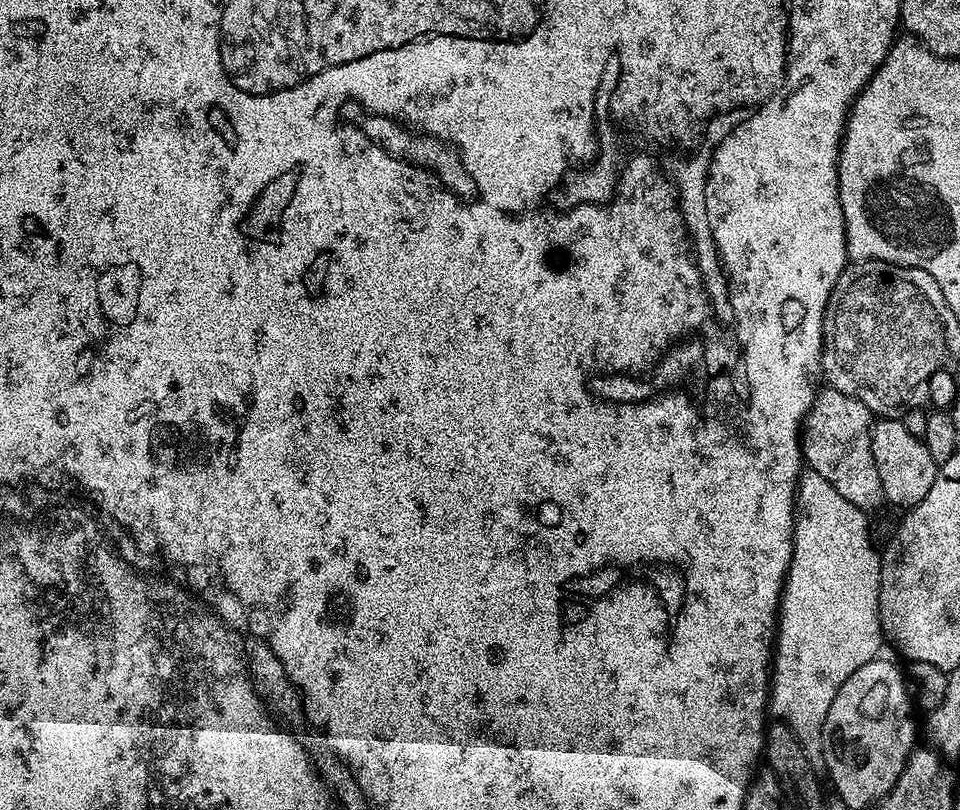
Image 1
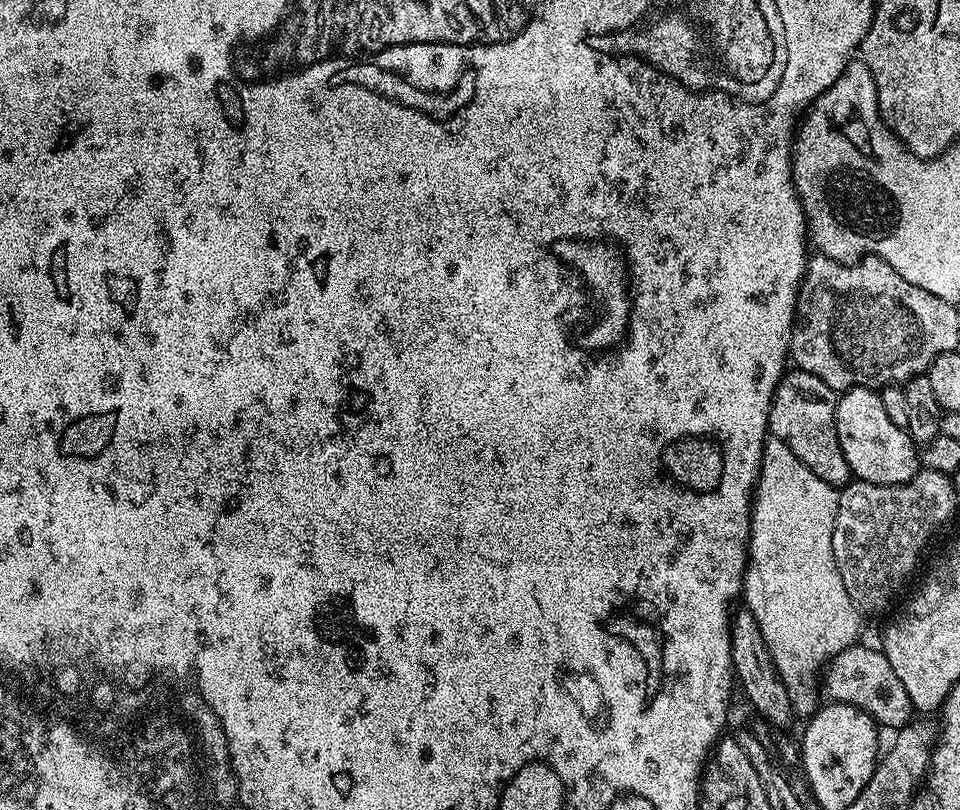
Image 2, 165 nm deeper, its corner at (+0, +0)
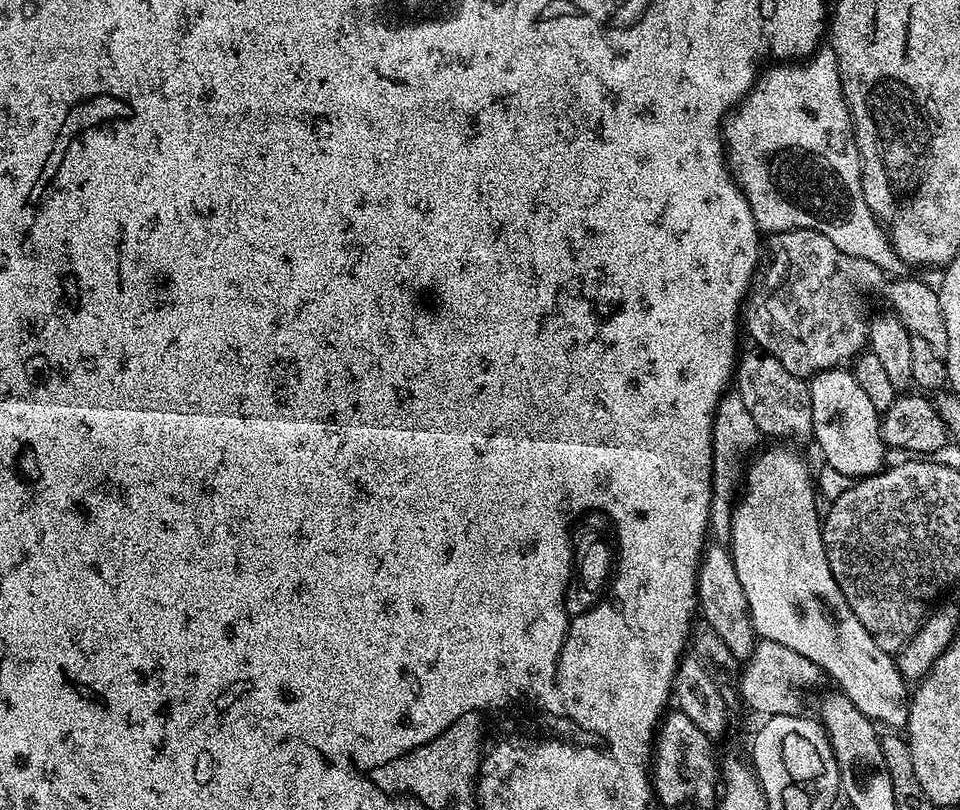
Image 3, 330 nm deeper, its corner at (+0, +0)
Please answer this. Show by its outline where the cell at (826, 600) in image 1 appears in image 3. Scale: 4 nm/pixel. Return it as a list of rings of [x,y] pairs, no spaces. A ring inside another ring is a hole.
[[[729,390],[725,392],[720,400],[720,405],[716,408],[716,415],[712,418],[712,495],[713,499],[710,506],[711,531],[715,539],[720,542],[727,542],[730,538],[730,522],[732,521],[733,505],[720,500],[720,496],[728,496],[732,492],[732,487],[739,485],[742,480],[742,464],[740,468],[740,455],[747,448],[757,447],[756,439],[758,433],[754,426],[754,418],[746,410],[746,405],[742,403],[739,392]]]

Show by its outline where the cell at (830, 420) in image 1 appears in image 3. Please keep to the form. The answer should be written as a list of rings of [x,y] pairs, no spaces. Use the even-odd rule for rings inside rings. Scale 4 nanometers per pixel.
[[[751,350],[739,357],[734,373],[734,388],[739,392],[742,403],[750,418],[754,418],[757,433],[777,436],[780,442],[809,439],[814,426],[814,414],[810,406],[808,380],[790,374],[778,358],[763,350]]]

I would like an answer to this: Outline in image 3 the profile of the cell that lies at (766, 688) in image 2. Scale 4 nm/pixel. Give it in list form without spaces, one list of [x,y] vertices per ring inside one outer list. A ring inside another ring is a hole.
[[[712,542],[707,545],[696,581],[696,602],[703,623],[714,626],[715,632],[722,637],[722,642],[726,642],[730,654],[734,654],[737,661],[746,661],[758,637],[748,616],[746,594],[742,594],[742,582],[738,582],[738,570],[734,570],[732,553],[723,543]]]

